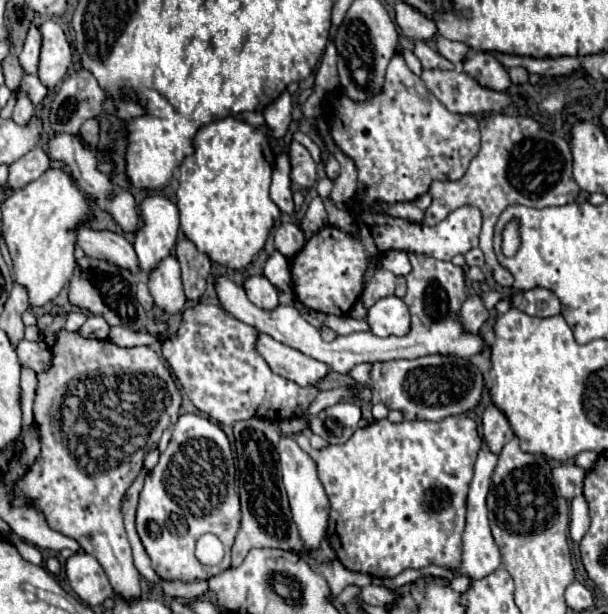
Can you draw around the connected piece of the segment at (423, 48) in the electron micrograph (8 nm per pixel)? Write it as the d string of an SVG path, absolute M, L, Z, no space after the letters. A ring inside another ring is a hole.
M416 42L414 54L422 62L424 68L442 68L442 70L452 70L454 64L448 62L444 56L440 56L428 42Z

